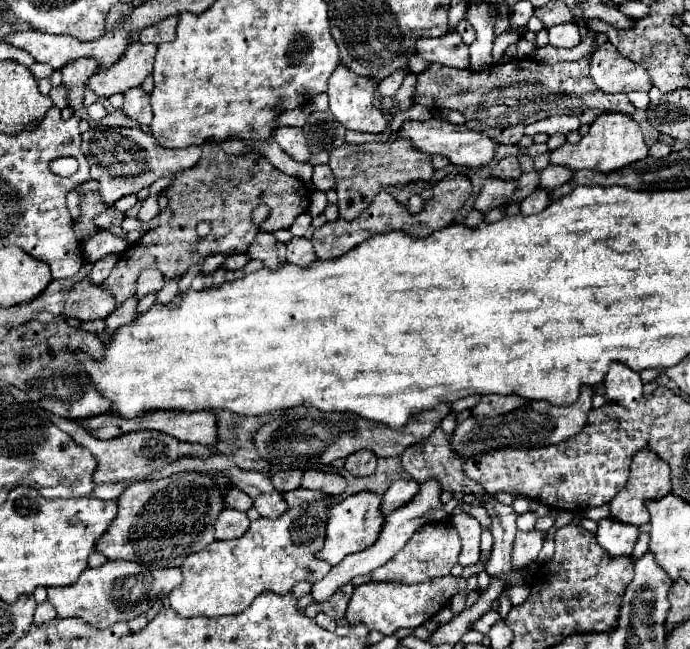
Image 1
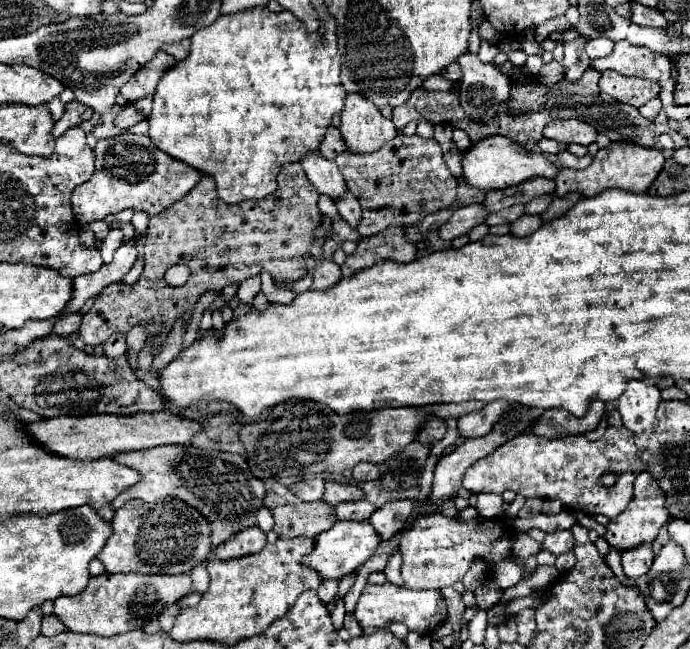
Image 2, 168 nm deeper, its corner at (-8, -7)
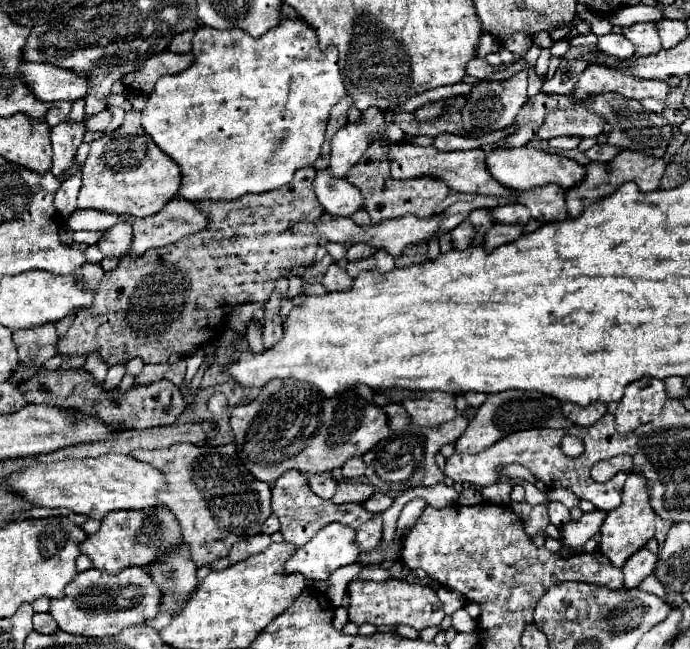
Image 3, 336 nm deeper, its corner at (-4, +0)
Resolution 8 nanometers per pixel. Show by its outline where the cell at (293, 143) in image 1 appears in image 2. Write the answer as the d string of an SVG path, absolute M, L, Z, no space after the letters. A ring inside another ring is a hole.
M308 151L300 159L300 165L306 171L310 183L318 189L318 193L324 193L324 195L336 199L346 191L344 177L338 171L338 167L334 165L334 161L322 157L318 151Z

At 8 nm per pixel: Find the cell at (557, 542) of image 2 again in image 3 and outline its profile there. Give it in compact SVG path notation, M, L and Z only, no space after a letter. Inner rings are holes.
M594 510L594 512L588 512L582 516L582 520L576 520L576 522L568 522L560 528L560 534L562 534L562 542L566 546L584 546L602 526L606 518L606 512L602 510Z

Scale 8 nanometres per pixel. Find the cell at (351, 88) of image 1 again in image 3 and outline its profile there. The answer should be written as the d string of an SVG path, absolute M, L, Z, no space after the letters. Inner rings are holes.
M372 108L368 112L362 112L360 122L346 122L344 128L336 132L332 138L332 158L330 158L330 172L334 178L346 178L348 170L362 158L364 150L368 148L366 134L370 130L378 130L386 134L392 140L406 142L406 134L396 124L384 124L384 114L380 114L378 108Z

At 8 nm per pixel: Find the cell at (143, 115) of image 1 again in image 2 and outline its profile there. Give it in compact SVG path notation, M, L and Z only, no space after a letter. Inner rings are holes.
M128 105L128 107L124 107L120 113L118 113L118 117L116 117L116 125L118 127L124 127L124 129L128 129L128 127L132 127L132 125L136 125L138 121L144 121L146 117L144 117L144 113L142 111L138 111L138 107L132 107L132 105Z

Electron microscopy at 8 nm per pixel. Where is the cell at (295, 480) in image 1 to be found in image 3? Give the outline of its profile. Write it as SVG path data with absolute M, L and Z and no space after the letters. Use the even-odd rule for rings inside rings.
M316 474L316 478L308 478L310 488L314 490L314 494L318 494L324 500L330 500L336 492L336 480L332 478L332 474Z

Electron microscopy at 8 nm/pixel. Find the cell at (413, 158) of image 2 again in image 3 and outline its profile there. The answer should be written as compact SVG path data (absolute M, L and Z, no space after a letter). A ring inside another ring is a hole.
M370 144L364 152L362 160L350 168L346 176L350 184L354 184L362 196L366 196L366 212L370 214L372 222L384 222L392 218L400 218L404 214L414 214L418 218L432 218L436 208L444 198L450 194L450 188L436 178L414 178L414 180L394 180L390 178L390 168L386 160L386 146Z

